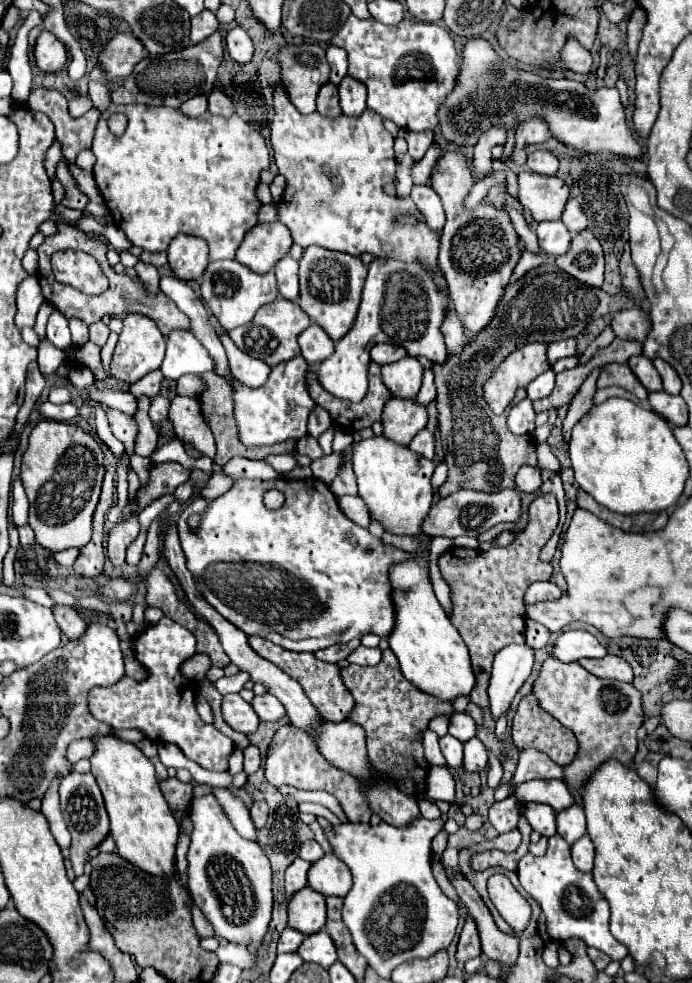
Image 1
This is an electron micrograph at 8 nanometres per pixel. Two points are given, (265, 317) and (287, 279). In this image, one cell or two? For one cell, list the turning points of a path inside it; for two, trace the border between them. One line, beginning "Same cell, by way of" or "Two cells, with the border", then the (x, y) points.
Two cells, with the border (280, 296), (286, 298), (286, 300), (291, 300), (292, 302), (298, 302)

